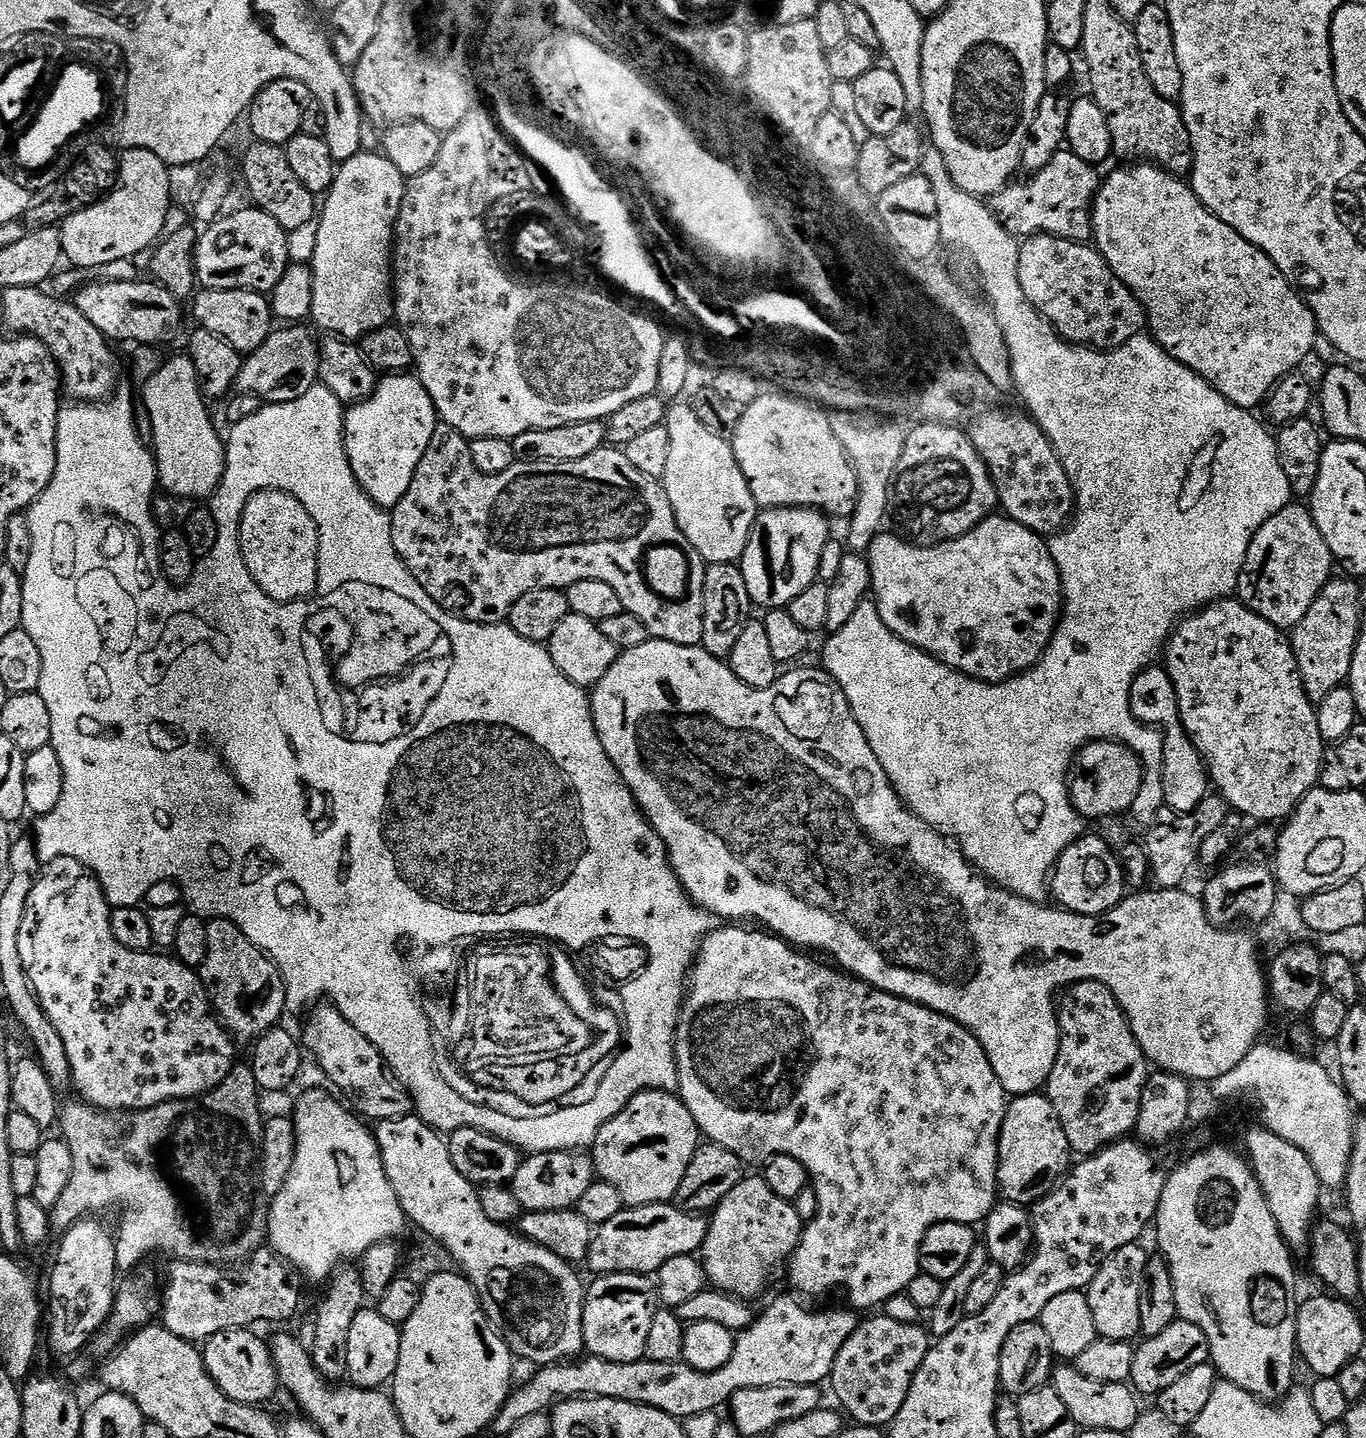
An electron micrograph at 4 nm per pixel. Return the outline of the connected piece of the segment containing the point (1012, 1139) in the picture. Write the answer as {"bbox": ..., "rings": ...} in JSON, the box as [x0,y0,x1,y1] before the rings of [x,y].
{"bbox":[996,1095,1074,1205],"rings":[[[1047,1095],[1009,1099],[998,1146],[996,1186],[999,1195],[1010,1204],[1034,1205],[1056,1189],[1073,1164],[1074,1153],[1070,1142],[1066,1142],[1066,1130],[1062,1130],[1062,1122]]]}

